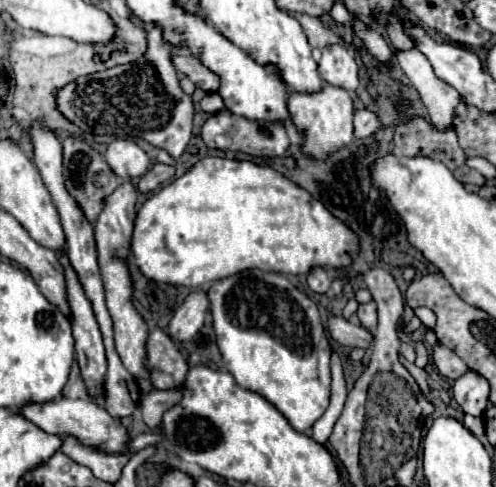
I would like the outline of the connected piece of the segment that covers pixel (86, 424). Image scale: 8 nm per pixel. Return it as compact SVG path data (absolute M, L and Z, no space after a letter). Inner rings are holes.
M59 397L49 403L31 403L23 407L25 417L35 423L39 429L43 429L49 435L59 435L59 437L75 437L79 443L87 447L95 447L103 453L125 453L129 451L129 433L121 425L119 419L111 417L103 405L93 403L93 401L83 401L83 399L67 399Z

